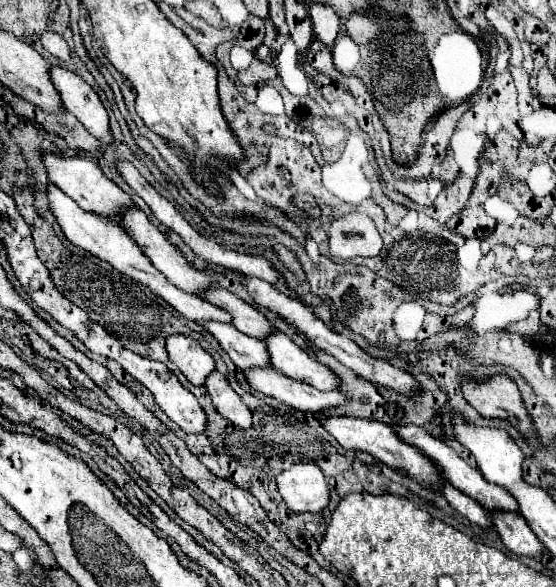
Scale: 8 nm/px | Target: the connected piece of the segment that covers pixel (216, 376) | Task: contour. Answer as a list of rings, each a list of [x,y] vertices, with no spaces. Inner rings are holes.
[[[213,372],[205,382],[207,392],[211,394],[211,400],[221,416],[229,418],[239,428],[251,428],[253,426],[253,412],[243,404],[241,396],[229,386],[227,378],[221,372]]]

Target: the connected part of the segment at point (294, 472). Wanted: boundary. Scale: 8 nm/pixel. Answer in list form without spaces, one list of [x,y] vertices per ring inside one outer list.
[[[295,464],[277,476],[277,486],[293,512],[323,512],[329,504],[331,484],[315,464]]]

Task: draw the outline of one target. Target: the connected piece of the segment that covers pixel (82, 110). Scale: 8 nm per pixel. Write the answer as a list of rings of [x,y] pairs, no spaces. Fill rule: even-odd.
[[[59,66],[51,68],[51,78],[57,92],[61,94],[65,108],[77,116],[77,120],[87,128],[87,132],[97,138],[101,146],[113,144],[109,116],[95,90],[81,76]]]

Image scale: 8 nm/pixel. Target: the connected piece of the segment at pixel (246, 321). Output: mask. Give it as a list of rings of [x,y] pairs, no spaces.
[[[217,286],[217,290],[213,294],[209,294],[207,300],[221,306],[223,310],[227,310],[233,316],[233,326],[237,330],[241,330],[243,334],[249,334],[257,340],[265,340],[277,332],[257,308],[253,308],[251,304],[247,304],[233,292],[227,292]]]

